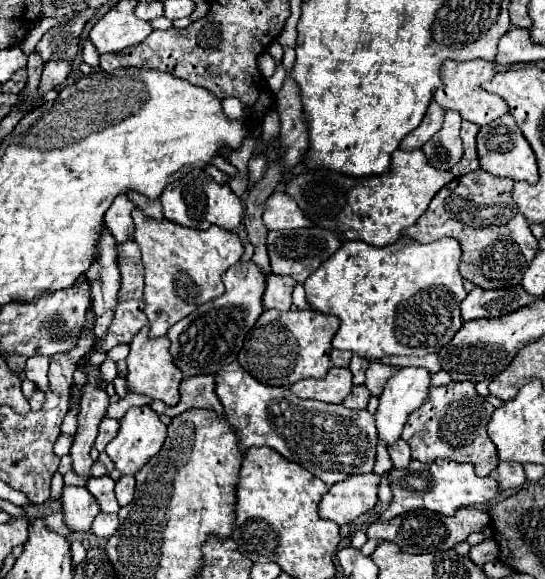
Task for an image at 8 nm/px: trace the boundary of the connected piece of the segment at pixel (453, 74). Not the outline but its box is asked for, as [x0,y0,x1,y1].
[434,58,508,126]

